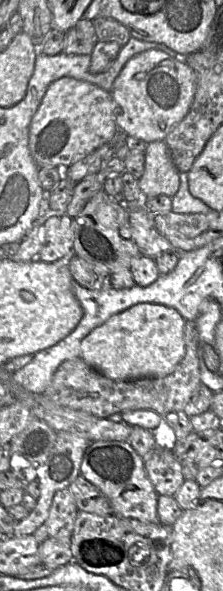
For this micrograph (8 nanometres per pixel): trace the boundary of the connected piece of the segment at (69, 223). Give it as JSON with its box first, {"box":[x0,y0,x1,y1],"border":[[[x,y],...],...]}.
{"box":[37,214,74,262],"border":[[[67,214],[50,215],[43,225],[45,238],[37,259],[55,262],[73,250],[74,218]]]}

